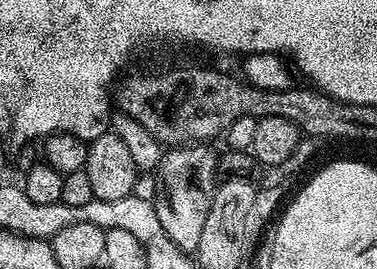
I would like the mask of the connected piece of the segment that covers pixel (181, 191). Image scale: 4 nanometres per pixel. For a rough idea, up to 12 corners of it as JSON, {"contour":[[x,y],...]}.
{"contour":[[203,142],[169,146],[156,212],[195,252],[215,195],[218,155]]}

